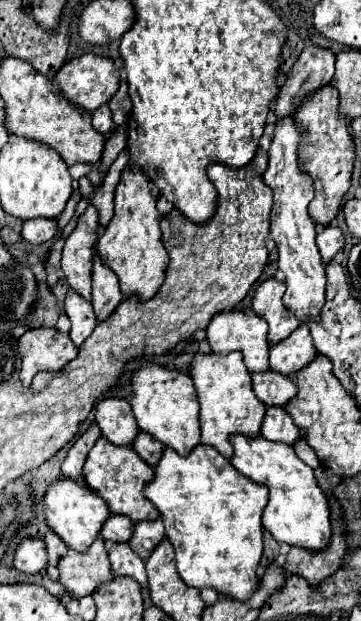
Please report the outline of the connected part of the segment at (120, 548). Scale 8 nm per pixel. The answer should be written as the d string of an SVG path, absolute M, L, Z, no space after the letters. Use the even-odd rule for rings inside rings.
M108 543L108 555L110 555L114 575L130 575L142 585L144 597L148 597L148 581L146 581L146 569L142 557L136 555L128 543L124 545Z

